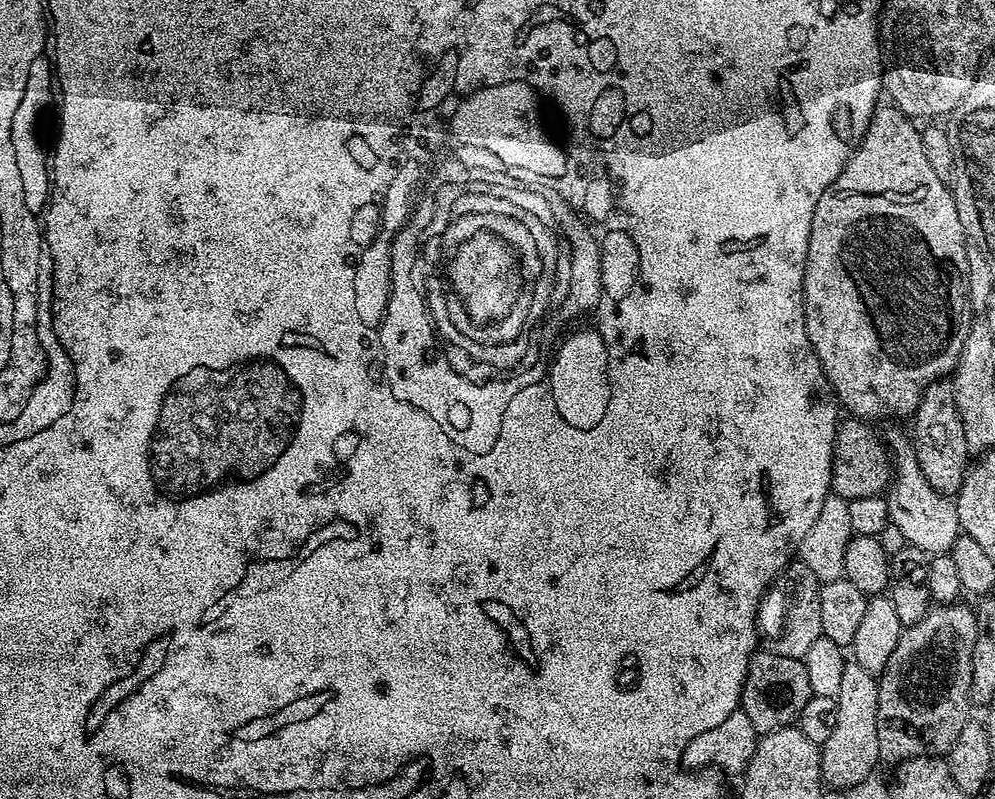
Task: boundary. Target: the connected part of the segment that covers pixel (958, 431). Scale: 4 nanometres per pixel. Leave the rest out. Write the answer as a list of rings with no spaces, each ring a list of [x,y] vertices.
[[[936,381],[926,388],[910,417],[910,423],[912,453],[916,456],[922,478],[926,478],[926,482],[938,494],[955,497],[970,467],[970,449],[949,381]]]

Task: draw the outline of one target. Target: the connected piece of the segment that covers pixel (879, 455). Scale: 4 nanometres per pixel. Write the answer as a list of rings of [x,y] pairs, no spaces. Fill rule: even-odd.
[[[844,418],[837,423],[832,451],[831,491],[850,501],[881,495],[891,485],[894,464],[885,441],[872,433],[873,425],[860,418]],[[848,419],[848,420],[844,420]]]

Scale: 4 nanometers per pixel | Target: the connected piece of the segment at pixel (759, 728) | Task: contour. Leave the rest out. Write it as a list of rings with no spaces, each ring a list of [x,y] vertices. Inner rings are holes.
[[[757,650],[752,653],[748,663],[739,711],[744,712],[746,718],[750,718],[756,733],[773,732],[779,728],[795,725],[802,714],[802,706],[806,706],[812,695],[810,678],[806,678],[803,660],[782,658],[782,654],[778,654],[775,650],[768,652]]]

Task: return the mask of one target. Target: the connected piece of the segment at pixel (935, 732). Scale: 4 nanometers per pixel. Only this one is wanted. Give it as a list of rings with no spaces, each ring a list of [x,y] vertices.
[[[964,602],[941,604],[933,607],[932,611],[926,614],[926,618],[914,622],[914,626],[901,631],[898,638],[898,646],[894,646],[894,654],[890,656],[890,662],[878,676],[878,746],[880,747],[881,761],[896,760],[895,762],[903,762],[905,760],[913,760],[915,756],[934,756],[940,758],[947,754],[950,746],[954,746],[954,742],[958,742],[958,734],[962,730],[962,726],[969,723],[970,720],[970,716],[968,716],[968,708],[970,709],[968,687],[970,686],[970,658],[974,652],[975,641],[976,614],[969,605],[967,608]]]

